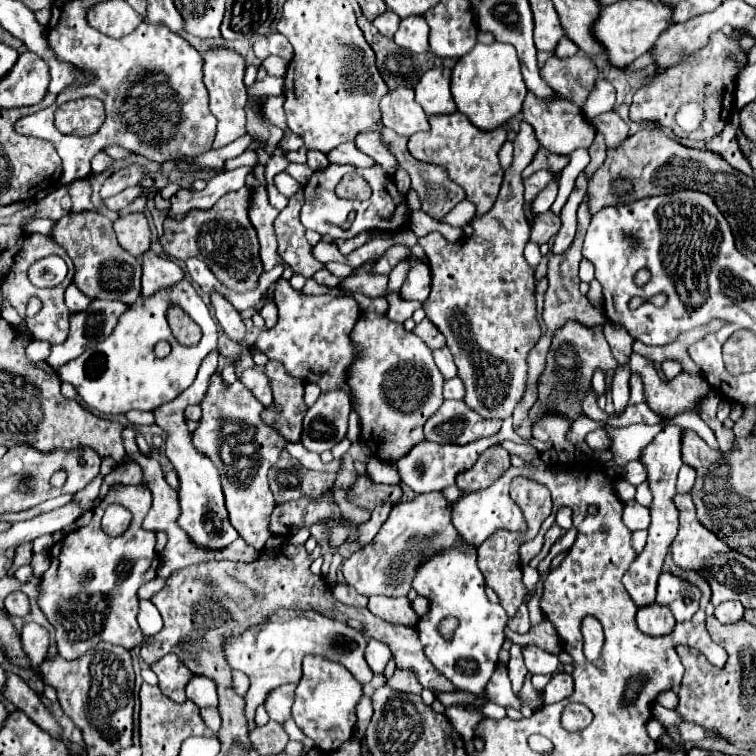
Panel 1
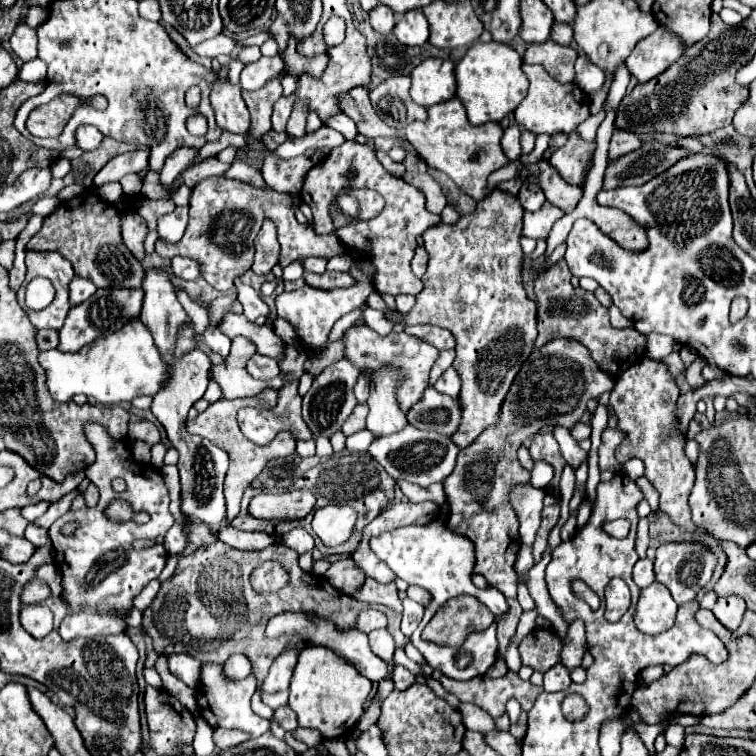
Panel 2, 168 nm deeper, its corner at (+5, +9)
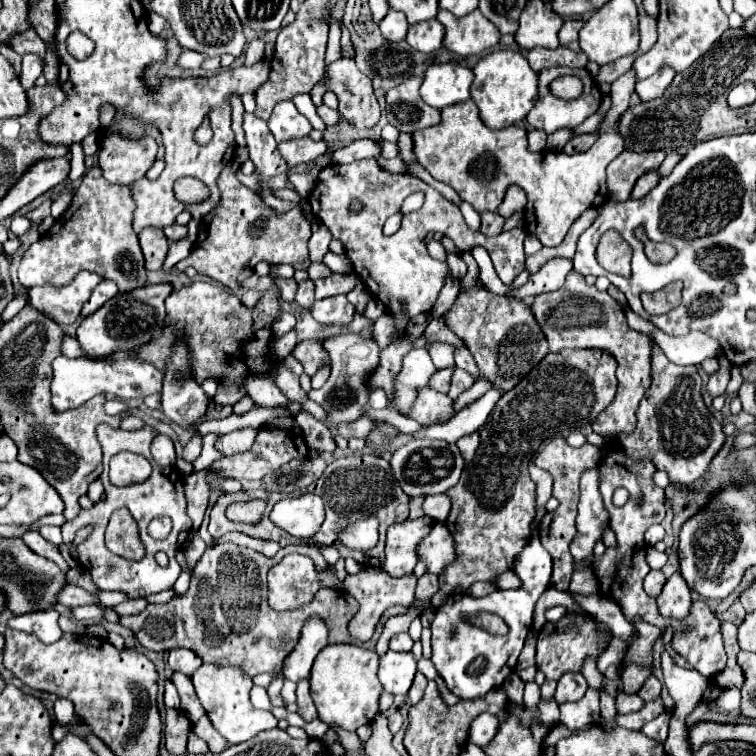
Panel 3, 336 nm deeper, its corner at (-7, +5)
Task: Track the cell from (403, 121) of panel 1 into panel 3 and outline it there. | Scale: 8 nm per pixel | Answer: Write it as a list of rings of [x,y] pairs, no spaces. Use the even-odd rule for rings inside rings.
[[[410,77],[408,81],[402,81],[400,85],[396,85],[394,89],[390,89],[386,93],[386,117],[388,117],[388,123],[394,125],[398,131],[404,131],[404,133],[414,133],[418,129],[424,129],[424,127],[430,127],[430,125],[436,125],[440,121],[440,111],[426,105],[418,93],[422,85],[422,77]]]

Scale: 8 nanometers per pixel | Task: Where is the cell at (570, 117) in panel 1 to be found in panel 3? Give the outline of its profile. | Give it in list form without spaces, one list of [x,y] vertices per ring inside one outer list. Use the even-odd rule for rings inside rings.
[[[568,67],[542,69],[542,71],[538,73],[538,101],[536,101],[534,107],[530,109],[526,121],[528,121],[532,127],[542,129],[542,131],[546,131],[546,133],[550,135],[550,133],[554,133],[554,131],[558,131],[558,129],[562,129],[562,127],[578,127],[586,117],[590,117],[592,113],[596,113],[596,109],[600,107],[600,101],[602,101],[602,93],[600,93],[598,85],[594,83],[592,75],[590,75],[586,69],[568,69]],[[562,75],[576,75],[576,77],[582,79],[582,83],[584,83],[584,93],[582,93],[578,99],[574,99],[574,101],[564,101],[564,99],[558,99],[558,97],[554,97],[554,95],[550,93],[550,89],[548,89],[550,81],[556,79],[556,77],[562,77]]]

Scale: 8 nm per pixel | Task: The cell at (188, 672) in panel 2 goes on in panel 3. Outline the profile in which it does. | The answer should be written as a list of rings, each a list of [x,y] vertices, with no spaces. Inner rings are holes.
[[[172,649],[168,653],[168,665],[172,667],[172,671],[192,675],[202,665],[202,659],[188,649]]]

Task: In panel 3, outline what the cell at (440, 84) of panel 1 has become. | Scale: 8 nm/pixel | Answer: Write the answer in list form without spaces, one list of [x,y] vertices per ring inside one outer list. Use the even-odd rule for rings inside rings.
[[[458,63],[430,65],[424,73],[424,83],[420,87],[422,99],[436,109],[470,99],[470,85],[474,73]]]

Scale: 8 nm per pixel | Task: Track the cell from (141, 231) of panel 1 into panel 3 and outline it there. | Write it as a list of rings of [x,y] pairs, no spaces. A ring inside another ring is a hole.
[[[144,227],[138,235],[148,271],[158,271],[168,253],[168,239],[158,227]]]

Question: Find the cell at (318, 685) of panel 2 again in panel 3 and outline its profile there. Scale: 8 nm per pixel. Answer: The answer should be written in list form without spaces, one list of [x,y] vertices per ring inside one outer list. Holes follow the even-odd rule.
[[[326,645],[324,651],[318,653],[314,665],[312,665],[312,673],[310,673],[310,693],[314,699],[314,705],[318,709],[318,717],[328,723],[328,725],[338,725],[346,731],[356,731],[360,725],[366,725],[374,719],[374,715],[378,713],[378,697],[382,693],[382,685],[378,681],[378,655],[376,651],[370,649],[362,649],[358,645]]]

